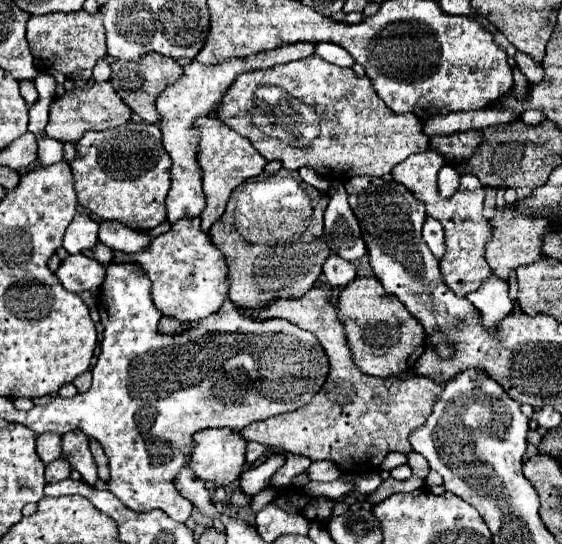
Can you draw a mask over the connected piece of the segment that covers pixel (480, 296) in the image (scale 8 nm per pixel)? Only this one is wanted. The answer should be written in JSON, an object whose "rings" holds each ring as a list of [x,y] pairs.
{"rings":[[[491,272],[491,276],[483,280],[479,290],[469,294],[467,300],[471,300],[473,306],[481,312],[485,328],[495,328],[497,322],[513,310],[513,302],[509,298],[509,282],[499,280],[495,272]]]}

